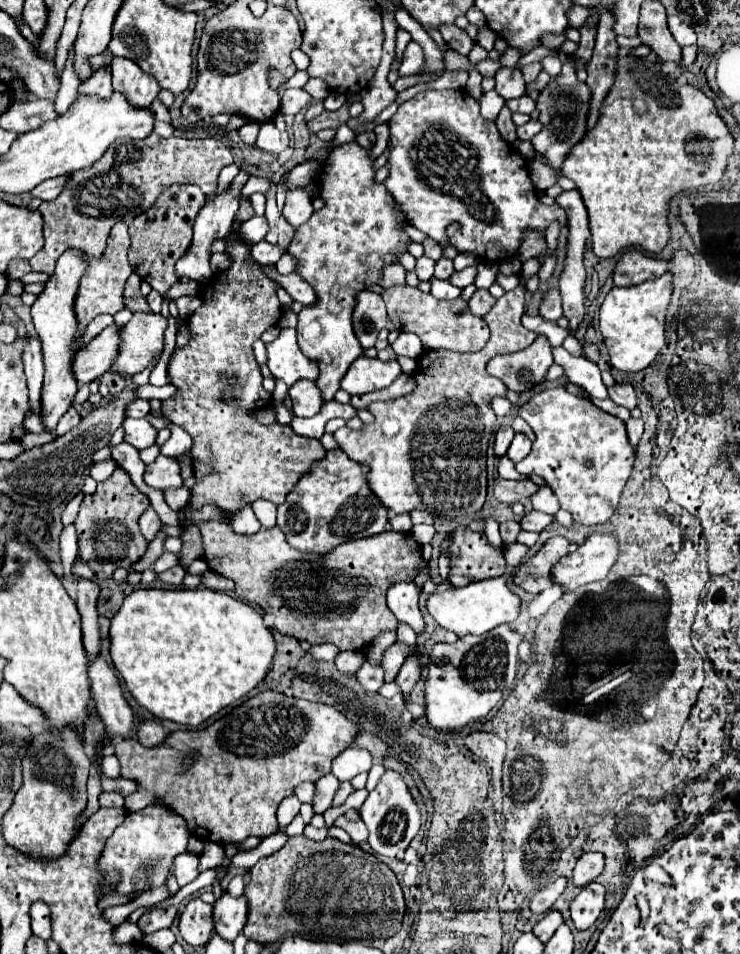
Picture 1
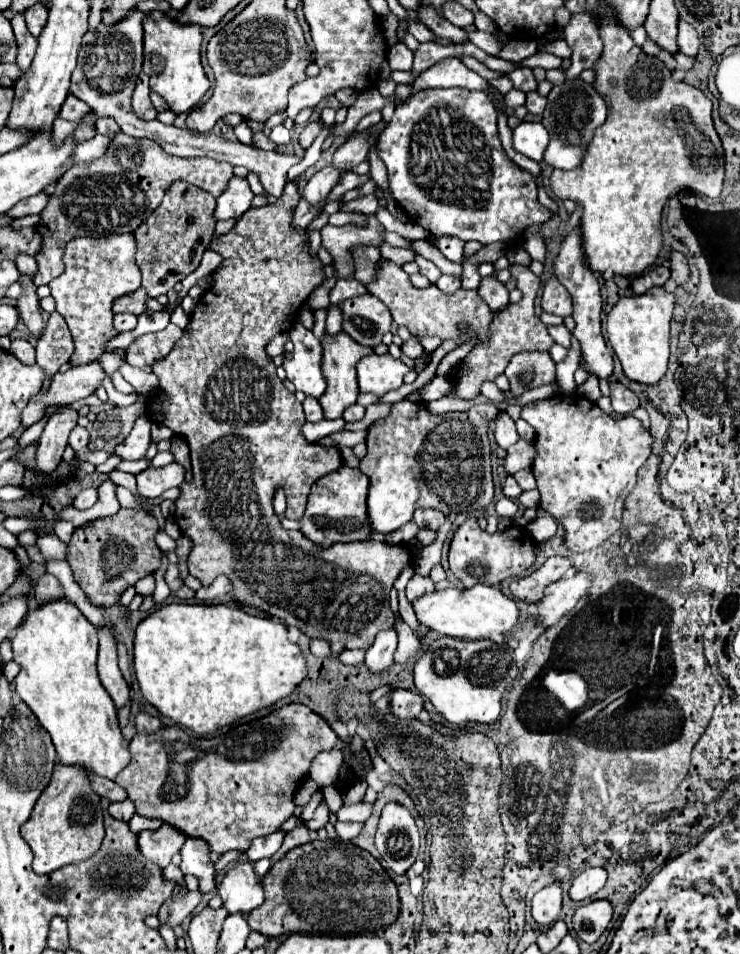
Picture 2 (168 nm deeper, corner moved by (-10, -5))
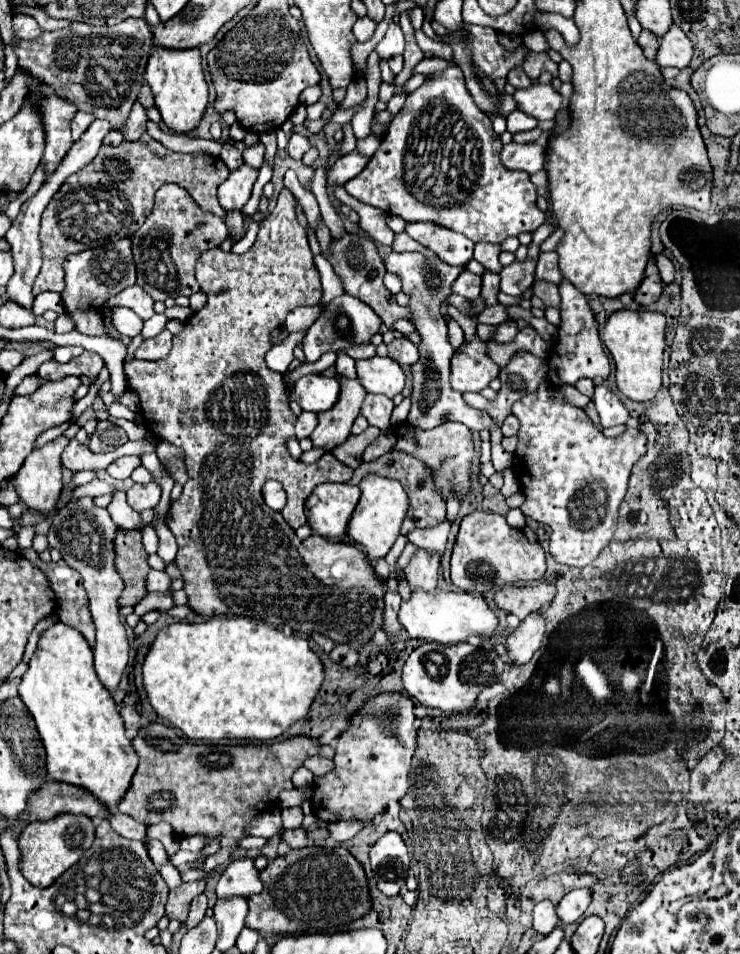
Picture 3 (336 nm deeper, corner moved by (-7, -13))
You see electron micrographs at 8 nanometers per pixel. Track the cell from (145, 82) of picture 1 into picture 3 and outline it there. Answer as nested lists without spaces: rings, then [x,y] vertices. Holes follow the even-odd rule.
[[[135,102],[135,104],[133,104],[133,110],[131,110],[131,114],[129,114],[129,118],[127,118],[127,122],[125,122],[123,128],[119,130],[121,136],[123,136],[123,140],[129,140],[129,142],[139,140],[139,138],[143,136],[143,132],[145,132],[145,122],[147,122],[145,108],[143,108],[139,102]]]

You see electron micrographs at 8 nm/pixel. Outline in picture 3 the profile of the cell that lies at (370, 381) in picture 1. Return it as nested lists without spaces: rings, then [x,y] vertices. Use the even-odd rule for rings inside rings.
[[[381,356],[357,360],[357,378],[367,392],[385,394],[387,398],[393,398],[405,386],[405,374],[401,366],[395,360]]]

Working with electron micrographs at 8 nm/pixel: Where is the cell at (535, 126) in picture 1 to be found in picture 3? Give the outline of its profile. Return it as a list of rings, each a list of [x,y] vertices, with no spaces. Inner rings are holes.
[[[537,142],[533,144],[507,144],[501,150],[501,164],[507,170],[521,170],[535,174],[545,166],[545,148]]]

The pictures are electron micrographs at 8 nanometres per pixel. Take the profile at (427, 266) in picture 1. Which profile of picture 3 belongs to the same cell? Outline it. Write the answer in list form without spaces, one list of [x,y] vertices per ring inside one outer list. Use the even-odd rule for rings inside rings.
[[[391,252],[385,260],[387,272],[393,272],[401,278],[401,290],[409,296],[409,308],[413,316],[415,332],[421,336],[421,342],[417,344],[419,350],[419,362],[411,366],[413,372],[413,390],[411,390],[411,412],[407,422],[419,430],[431,430],[437,428],[445,418],[449,422],[461,422],[469,430],[491,430],[491,418],[487,412],[479,412],[465,404],[463,394],[453,390],[449,384],[449,366],[451,358],[455,354],[455,348],[449,344],[447,336],[447,324],[441,316],[439,306],[453,294],[451,286],[457,280],[457,276],[465,270],[465,266],[451,266],[443,262],[439,256],[427,258],[421,252],[405,252],[395,254]]]

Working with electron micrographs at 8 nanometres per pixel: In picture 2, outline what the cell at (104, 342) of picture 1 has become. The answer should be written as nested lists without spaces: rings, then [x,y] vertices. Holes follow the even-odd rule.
[[[94,360],[82,366],[72,366],[64,374],[56,374],[52,378],[52,386],[48,392],[38,392],[30,404],[26,406],[26,412],[22,412],[22,424],[30,426],[36,424],[42,418],[44,406],[50,404],[72,404],[76,400],[88,398],[94,394],[102,380],[106,378],[106,372],[102,366]]]

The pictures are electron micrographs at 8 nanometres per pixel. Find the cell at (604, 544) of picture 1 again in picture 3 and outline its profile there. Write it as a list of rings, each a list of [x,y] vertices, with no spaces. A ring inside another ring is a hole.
[[[531,614],[521,622],[517,630],[513,630],[505,642],[509,662],[519,666],[533,658],[533,654],[539,650],[541,640],[545,632],[545,618],[541,614]]]

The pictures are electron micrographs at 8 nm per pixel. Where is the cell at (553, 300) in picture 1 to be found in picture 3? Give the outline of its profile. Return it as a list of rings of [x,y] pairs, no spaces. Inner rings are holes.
[[[535,280],[533,284],[533,294],[537,298],[543,300],[545,306],[559,306],[561,304],[561,296],[559,296],[559,288],[551,282],[545,280]]]

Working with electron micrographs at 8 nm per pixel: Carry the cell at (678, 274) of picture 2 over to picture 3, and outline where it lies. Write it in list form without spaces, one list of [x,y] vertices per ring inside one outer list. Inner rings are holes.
[[[659,254],[659,256],[655,256],[655,264],[657,264],[657,268],[659,268],[659,274],[661,274],[663,282],[665,282],[665,284],[671,284],[671,282],[673,282],[673,276],[675,276],[675,266],[673,266],[673,262],[671,262],[665,254]]]

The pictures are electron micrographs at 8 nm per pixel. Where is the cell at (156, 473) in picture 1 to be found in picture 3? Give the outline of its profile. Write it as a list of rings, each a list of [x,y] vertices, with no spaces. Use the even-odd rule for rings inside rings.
[[[151,482],[151,484],[133,484],[127,490],[127,502],[135,512],[143,512],[147,508],[155,508],[161,498],[161,486]]]

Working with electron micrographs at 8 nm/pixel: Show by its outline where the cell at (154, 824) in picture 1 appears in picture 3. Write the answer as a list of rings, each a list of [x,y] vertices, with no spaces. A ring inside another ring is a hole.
[[[149,840],[147,842],[147,852],[149,852],[149,856],[151,856],[151,860],[157,864],[157,866],[161,866],[161,864],[165,864],[169,858],[167,858],[167,852],[165,852],[165,848],[163,848],[163,844],[159,842],[159,840]]]

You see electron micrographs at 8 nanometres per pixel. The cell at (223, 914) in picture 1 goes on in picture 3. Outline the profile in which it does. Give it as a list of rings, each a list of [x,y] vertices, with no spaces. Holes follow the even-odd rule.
[[[237,858],[227,864],[219,882],[217,882],[217,898],[223,896],[243,896],[249,898],[263,888],[259,880],[259,870],[255,868],[251,858]]]

